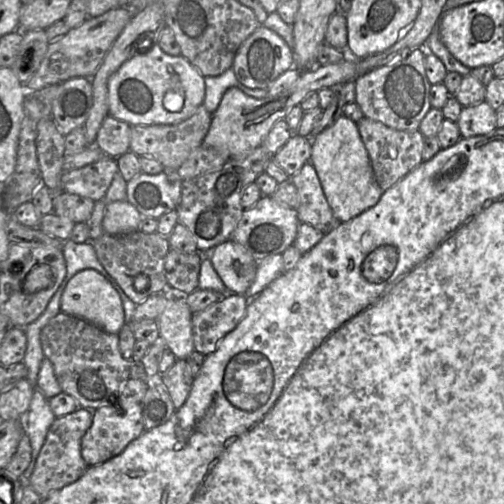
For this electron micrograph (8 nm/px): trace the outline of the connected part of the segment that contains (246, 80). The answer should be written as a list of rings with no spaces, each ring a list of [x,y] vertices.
[[[260,24],[237,49],[232,69],[244,86],[267,89],[275,79],[293,66],[294,56],[288,44],[277,33]]]

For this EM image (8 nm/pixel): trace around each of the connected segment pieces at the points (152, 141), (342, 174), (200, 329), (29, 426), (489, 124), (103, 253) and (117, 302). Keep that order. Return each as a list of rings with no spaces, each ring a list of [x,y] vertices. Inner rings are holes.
[[[204,104],[190,118],[178,124],[152,124],[131,126],[130,150],[138,156],[150,156],[160,162],[165,172],[176,172],[199,146],[210,128],[212,113]]]
[[[344,115],[312,140],[309,162],[317,173],[333,216],[340,223],[347,222],[376,205],[384,192],[375,180],[357,123]]]
[[[229,293],[220,301],[193,313],[194,350],[207,356],[243,319],[249,300],[244,294]]]
[[[35,389],[30,407],[24,418],[24,433],[29,437],[32,448],[30,464],[22,477],[25,482],[34,470],[39,452],[55,420],[56,416],[51,410],[49,399],[40,390]]]
[[[485,101],[463,107],[456,124],[461,138],[484,136],[497,129],[496,110]]]
[[[138,230],[122,235],[103,233],[99,238],[88,242],[91,242],[106,272],[135,304],[142,304],[151,295],[168,293],[164,270],[165,258],[170,250],[167,237],[157,232],[148,234]]]
[[[92,269],[82,270],[70,279],[61,297],[61,311],[84,319],[111,334],[117,335],[125,324],[124,309],[118,292],[105,277]]]

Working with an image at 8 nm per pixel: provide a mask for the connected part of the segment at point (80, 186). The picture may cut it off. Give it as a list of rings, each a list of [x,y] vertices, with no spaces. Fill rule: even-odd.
[[[105,156],[82,168],[64,172],[61,178],[62,189],[66,193],[90,198],[96,202],[104,199],[117,172],[116,158]]]

